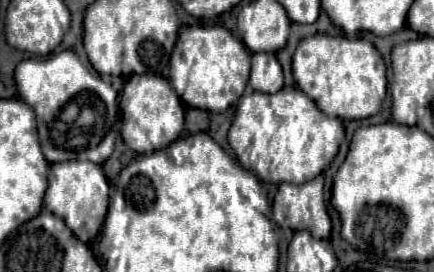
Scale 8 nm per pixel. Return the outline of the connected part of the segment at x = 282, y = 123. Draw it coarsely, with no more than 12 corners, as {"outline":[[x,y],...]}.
{"outline":[[302,90],[238,102],[228,142],[262,182],[304,184],[344,124]]}

